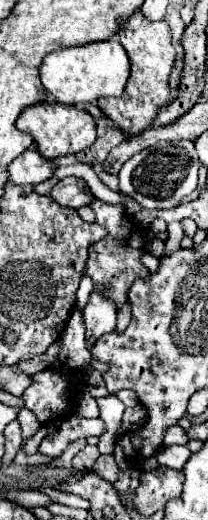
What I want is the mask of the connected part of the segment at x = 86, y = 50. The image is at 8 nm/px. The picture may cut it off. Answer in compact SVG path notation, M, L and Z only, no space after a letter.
M118 39L54 51L44 57L40 67L42 85L56 97L56 101L66 105L98 101L100 97L120 97L124 93L124 85L128 83L128 75L130 59Z

